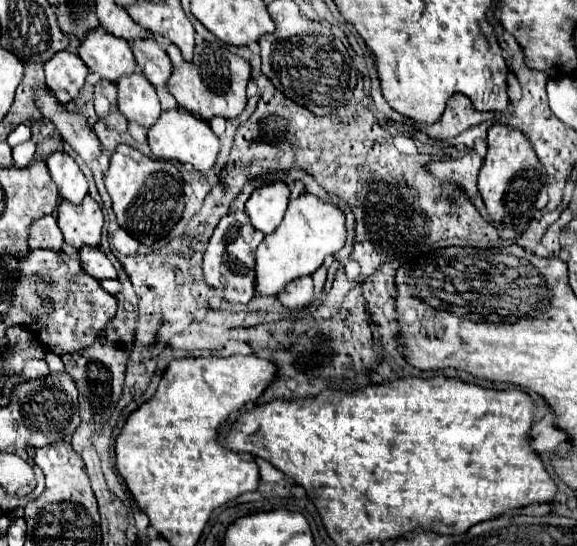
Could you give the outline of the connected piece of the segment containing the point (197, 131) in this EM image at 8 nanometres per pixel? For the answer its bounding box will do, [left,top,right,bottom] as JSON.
[149,107,221,173]

